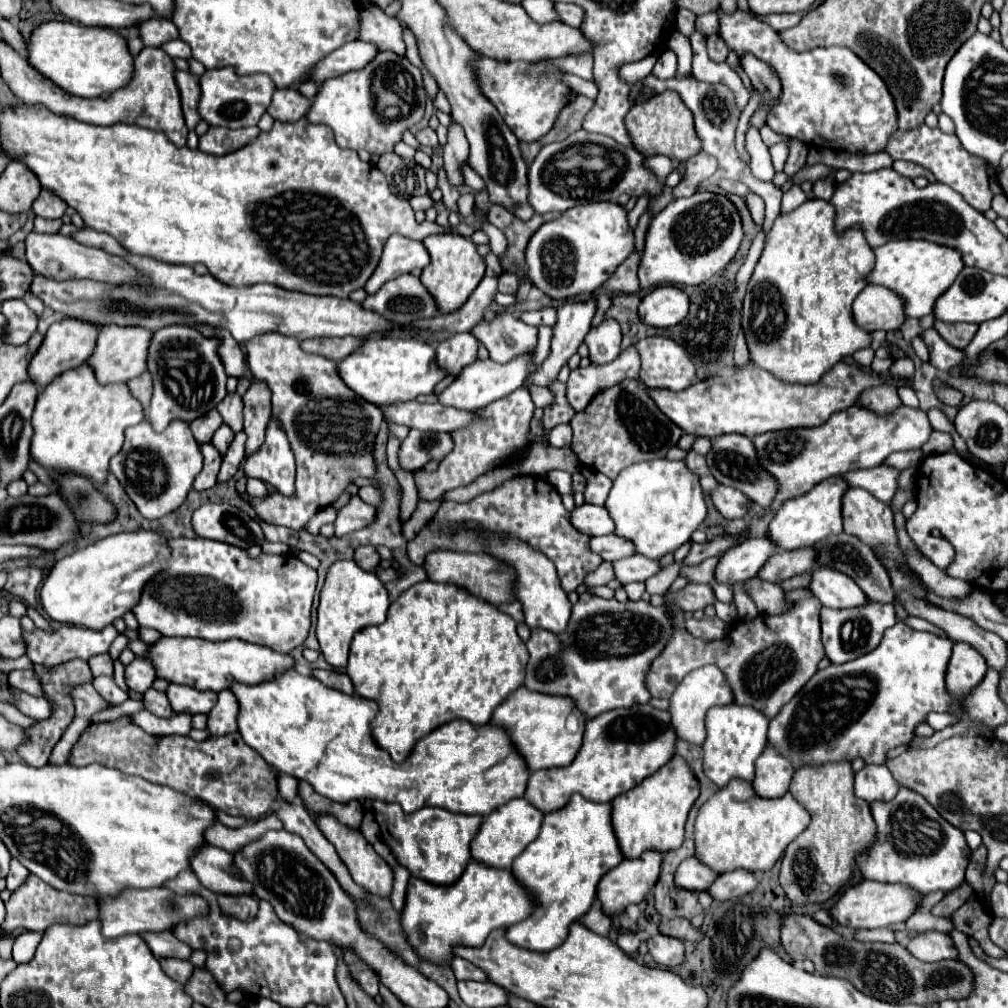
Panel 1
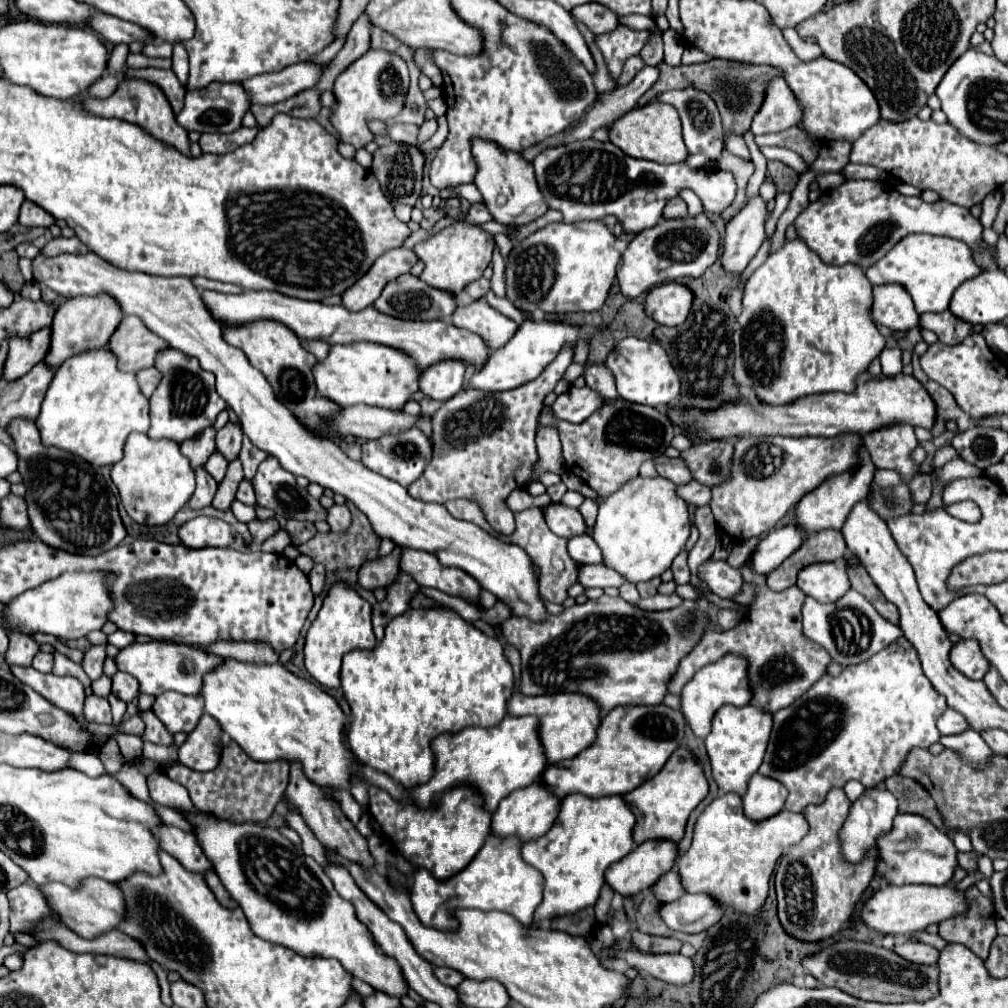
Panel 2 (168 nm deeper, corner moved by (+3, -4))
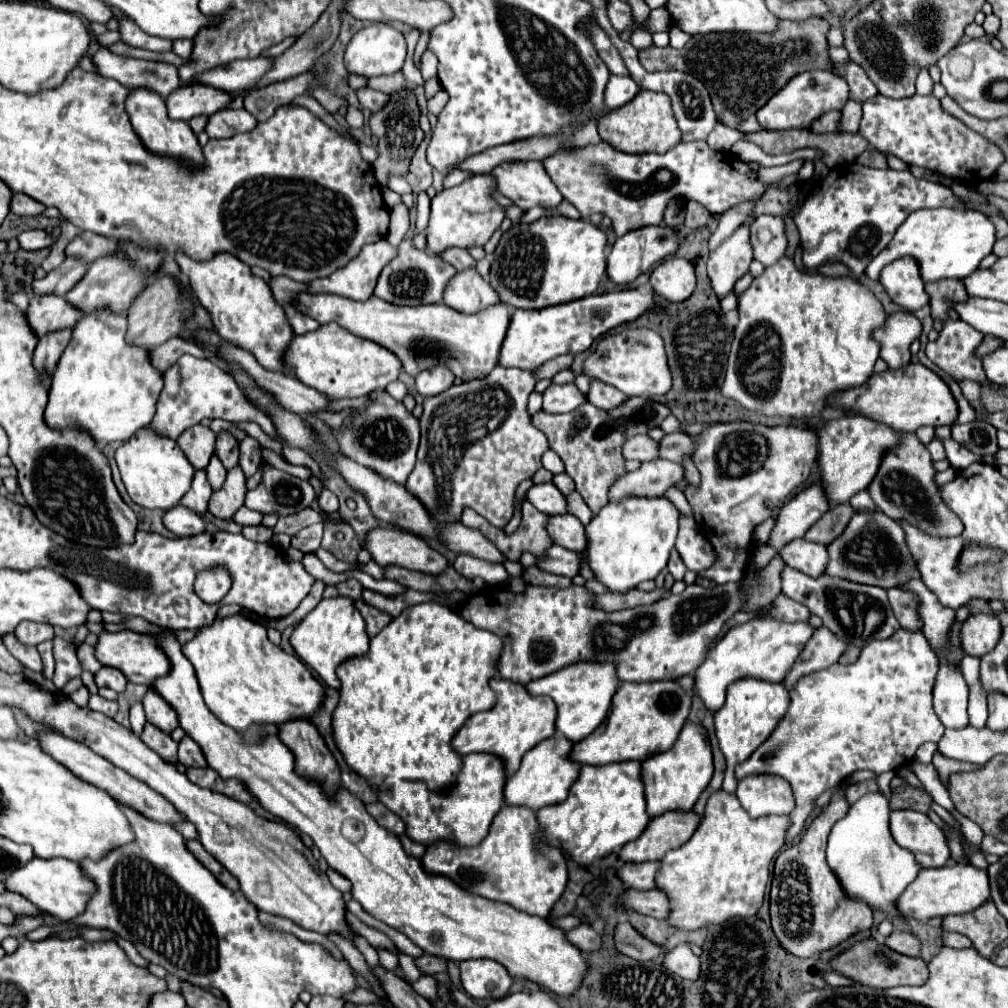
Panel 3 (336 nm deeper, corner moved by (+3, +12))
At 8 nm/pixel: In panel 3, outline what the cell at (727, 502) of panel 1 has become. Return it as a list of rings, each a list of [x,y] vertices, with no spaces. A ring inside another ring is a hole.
[[[656,458],[650,462],[642,462],[638,470],[620,476],[612,484],[608,492],[608,500],[620,502],[628,496],[644,496],[644,498],[662,496],[666,488],[682,480],[684,480],[684,468],[680,464]]]

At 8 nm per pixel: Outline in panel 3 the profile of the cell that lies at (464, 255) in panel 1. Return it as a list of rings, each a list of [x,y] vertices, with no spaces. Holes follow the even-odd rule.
[[[470,176],[460,186],[436,194],[432,198],[432,214],[426,230],[428,250],[432,254],[440,254],[444,248],[450,246],[458,246],[458,248],[484,246],[504,220],[504,208],[494,200],[492,196],[494,190],[496,190],[494,176]]]

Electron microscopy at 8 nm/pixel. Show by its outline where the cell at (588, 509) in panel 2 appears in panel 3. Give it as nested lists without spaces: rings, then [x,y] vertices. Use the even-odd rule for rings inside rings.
[[[572,492],[566,496],[566,502],[568,502],[568,514],[576,516],[584,526],[592,520],[590,516],[590,508],[586,508],[586,504],[582,504],[582,496],[578,496],[578,492]]]

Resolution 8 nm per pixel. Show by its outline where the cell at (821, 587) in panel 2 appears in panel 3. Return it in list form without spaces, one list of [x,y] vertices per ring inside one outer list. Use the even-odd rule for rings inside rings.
[[[792,540],[784,548],[780,548],[780,556],[784,564],[798,568],[808,576],[822,576],[822,568],[826,568],[826,546],[808,542],[808,540]]]

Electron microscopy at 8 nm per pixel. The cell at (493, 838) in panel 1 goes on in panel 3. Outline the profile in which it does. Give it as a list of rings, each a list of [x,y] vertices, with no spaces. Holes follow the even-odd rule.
[[[560,732],[536,744],[522,758],[520,770],[508,778],[506,788],[504,788],[506,804],[508,806],[528,806],[532,810],[540,810],[542,806],[550,806],[550,804],[558,804],[566,800],[570,786],[576,782],[580,774],[580,764],[574,764],[574,760],[570,760],[570,746],[574,746],[574,742],[566,740],[566,736],[560,736]]]

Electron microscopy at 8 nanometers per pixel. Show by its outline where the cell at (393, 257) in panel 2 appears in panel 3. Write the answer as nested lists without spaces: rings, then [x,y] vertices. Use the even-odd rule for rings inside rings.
[[[386,240],[366,244],[354,260],[336,270],[328,278],[308,282],[308,294],[338,294],[356,302],[364,302],[374,294],[382,268],[396,256],[398,248]]]

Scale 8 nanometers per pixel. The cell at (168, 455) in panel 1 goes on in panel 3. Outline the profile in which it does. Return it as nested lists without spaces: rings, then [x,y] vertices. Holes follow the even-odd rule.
[[[142,428],[116,450],[116,464],[128,496],[142,508],[170,510],[190,490],[194,476],[194,468],[190,468],[190,462],[182,456],[178,444],[174,440],[160,438],[148,428]]]

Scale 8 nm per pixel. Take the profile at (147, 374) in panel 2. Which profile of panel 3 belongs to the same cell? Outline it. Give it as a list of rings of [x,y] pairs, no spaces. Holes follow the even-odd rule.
[[[176,336],[176,338],[170,338],[170,340],[166,340],[164,344],[160,344],[152,350],[152,362],[156,364],[156,368],[160,372],[166,372],[166,368],[170,368],[170,364],[174,364],[184,354],[190,354],[190,356],[196,356],[196,358],[206,358],[204,352],[198,350],[194,344]]]

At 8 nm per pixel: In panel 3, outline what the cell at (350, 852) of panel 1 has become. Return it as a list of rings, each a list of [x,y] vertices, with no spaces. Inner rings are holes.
[[[292,718],[278,724],[278,738],[296,756],[296,768],[300,774],[322,780],[326,792],[336,790],[340,784],[338,764],[308,718]]]

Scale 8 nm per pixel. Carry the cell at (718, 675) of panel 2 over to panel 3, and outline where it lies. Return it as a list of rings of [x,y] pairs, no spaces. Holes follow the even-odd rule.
[[[754,618],[742,626],[734,626],[706,654],[704,664],[696,672],[696,692],[706,708],[716,712],[726,700],[726,688],[738,678],[754,676],[770,682],[782,682],[792,664],[814,634],[808,622],[784,622],[776,618]]]

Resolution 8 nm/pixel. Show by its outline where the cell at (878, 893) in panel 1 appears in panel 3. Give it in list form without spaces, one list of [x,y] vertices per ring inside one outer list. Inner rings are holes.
[[[952,864],[944,868],[922,868],[918,878],[906,888],[898,900],[898,912],[906,918],[930,920],[934,916],[968,914],[990,900],[990,886],[986,870],[974,868],[972,864]]]

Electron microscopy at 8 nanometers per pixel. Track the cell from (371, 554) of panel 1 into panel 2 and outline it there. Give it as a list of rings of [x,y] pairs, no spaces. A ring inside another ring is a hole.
[[[396,546],[388,556],[364,562],[358,570],[358,584],[366,590],[374,590],[378,586],[386,588],[398,574],[400,558],[402,558],[402,546]]]

